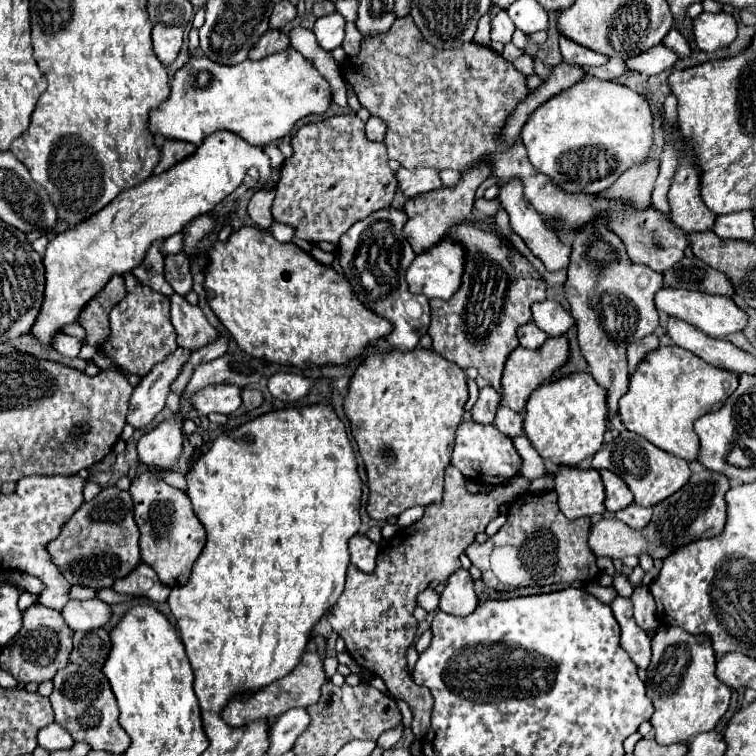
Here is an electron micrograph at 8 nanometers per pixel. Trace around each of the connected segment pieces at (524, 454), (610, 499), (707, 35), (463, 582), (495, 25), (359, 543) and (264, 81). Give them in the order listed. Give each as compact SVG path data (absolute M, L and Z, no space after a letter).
M514 437L512 441L514 441L518 455L522 457L522 469L518 471L518 475L528 481L534 481L534 479L546 475L546 465L544 465L542 457L538 457L538 451L534 451L530 441L526 441L526 437Z
M602 471L600 475L602 475L602 483L606 487L606 501L604 501L604 505L606 505L606 509L610 513L626 509L630 503L634 503L634 495L630 493L628 485L618 475L614 475L610 471Z
M702 13L694 19L694 33L698 37L698 47L704 51L716 51L730 45L738 37L738 27L728 13Z
M458 569L448 577L446 587L440 595L440 611L454 617L466 617L478 607L478 597L474 593L474 581L466 569Z
M500 11L494 19L492 19L492 41L500 41L500 43L510 43L512 35L514 35L514 23L510 21L510 17L506 15L506 11Z
M356 533L350 539L348 547L350 547L350 563L364 573L372 573L374 561L376 561L376 555L378 555L378 545L372 543L366 535Z
M288 47L286 51L274 53L272 57L264 57L260 61L246 59L232 67L214 63L208 57L190 57L190 61L174 75L168 101L162 103L162 107L158 107L150 115L150 131L162 133L164 137L200 145L204 137L208 137L210 133L226 129L238 133L250 145L264 147L288 135L302 117L324 115L330 105L332 105L330 83L322 77L322 73L314 67L314 63L302 53L298 53L294 47Z

